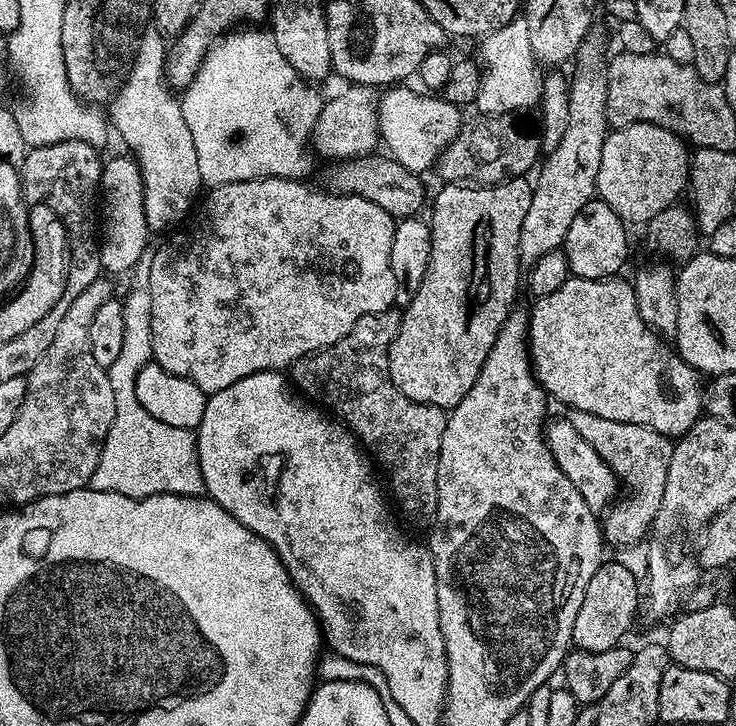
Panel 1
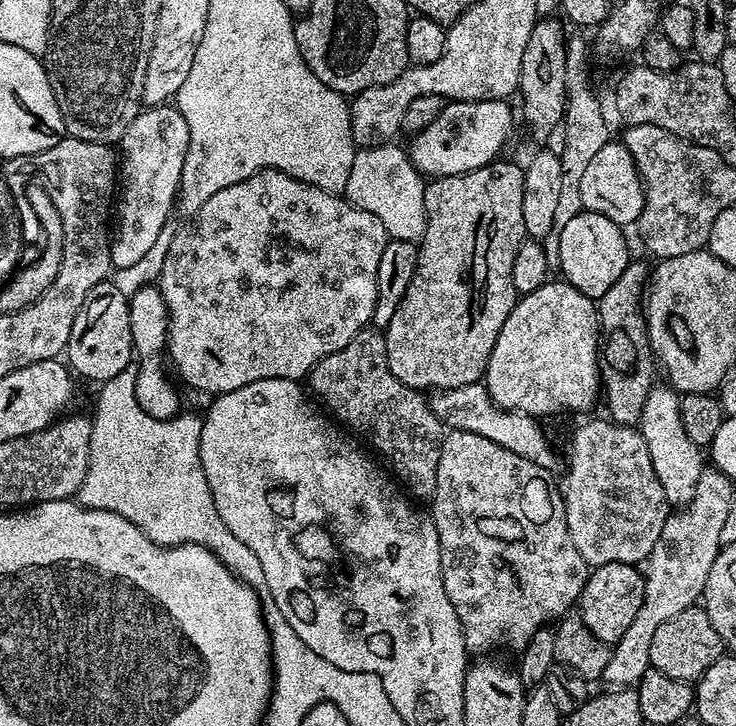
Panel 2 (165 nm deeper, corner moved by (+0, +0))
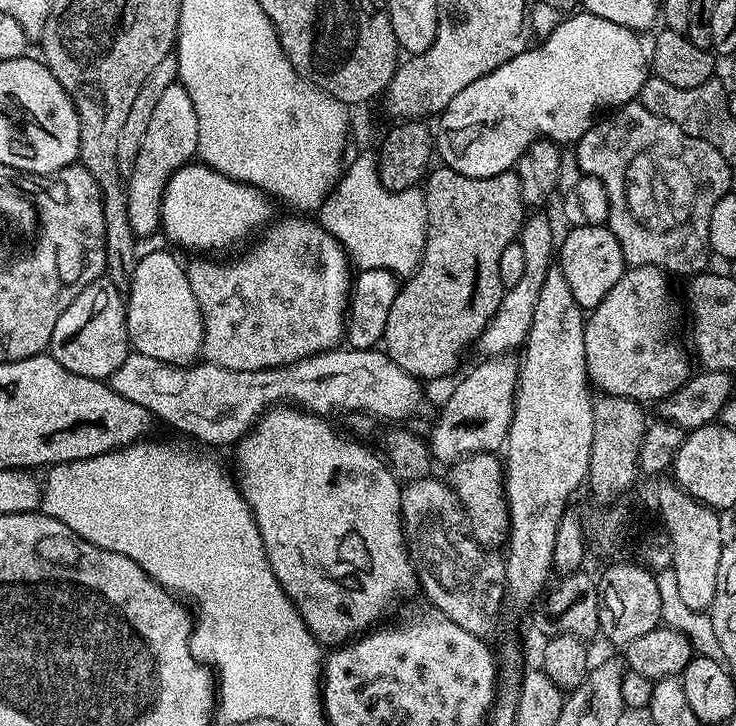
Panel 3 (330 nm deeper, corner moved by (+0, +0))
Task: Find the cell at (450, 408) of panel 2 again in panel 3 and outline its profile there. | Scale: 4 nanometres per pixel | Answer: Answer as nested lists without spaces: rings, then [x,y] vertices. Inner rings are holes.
[[[347,346],[337,347],[330,352],[320,352],[317,356],[308,356],[285,368],[263,368],[257,372],[250,370],[226,370],[217,364],[196,362],[191,366],[158,362],[158,358],[150,358],[147,354],[132,350],[114,370],[110,377],[113,390],[122,394],[122,398],[130,398],[130,402],[138,402],[138,406],[146,406],[157,421],[165,420],[172,428],[201,440],[204,444],[235,445],[248,435],[256,425],[257,419],[269,408],[280,406],[287,401],[313,416],[331,417],[331,412],[348,412],[347,414],[367,414],[373,418],[381,416],[384,420],[404,420],[412,416],[420,408],[424,400],[421,381],[415,376],[406,374],[402,366],[398,366],[389,358],[388,353],[376,348],[358,350]]]

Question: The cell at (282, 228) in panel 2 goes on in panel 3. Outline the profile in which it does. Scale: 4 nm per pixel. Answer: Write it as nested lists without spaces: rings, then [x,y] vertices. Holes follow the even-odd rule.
[[[304,214],[288,215],[292,216],[284,216],[281,220],[280,217],[273,219],[272,223],[259,233],[258,239],[251,245],[253,248],[249,252],[242,253],[237,260],[228,260],[225,264],[219,264],[216,261],[219,259],[216,258],[196,258],[193,259],[196,261],[192,265],[190,263],[187,265],[190,290],[194,290],[194,298],[198,298],[198,306],[202,310],[202,322],[204,323],[202,356],[207,363],[217,364],[226,370],[250,370],[251,372],[257,372],[263,368],[285,368],[287,364],[305,360],[308,356],[333,351],[344,340],[344,325],[348,318],[348,298],[352,294],[354,279],[354,268],[349,261],[348,253],[315,219]]]

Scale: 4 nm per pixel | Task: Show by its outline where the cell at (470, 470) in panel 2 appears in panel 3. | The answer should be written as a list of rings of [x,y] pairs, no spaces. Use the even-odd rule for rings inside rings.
[[[476,452],[473,456],[463,456],[458,461],[455,461],[447,469],[446,483],[452,492],[460,500],[464,506],[464,515],[466,517],[467,527],[470,529],[470,535],[473,540],[485,546],[500,546],[505,543],[508,529],[508,501],[504,494],[504,477],[506,475],[505,469],[496,461],[497,457],[490,452]]]

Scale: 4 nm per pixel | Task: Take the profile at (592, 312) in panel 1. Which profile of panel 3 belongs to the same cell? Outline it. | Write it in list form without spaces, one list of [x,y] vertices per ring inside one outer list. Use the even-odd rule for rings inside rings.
[[[508,356],[481,359],[477,368],[472,368],[456,384],[456,389],[448,396],[432,437],[426,443],[433,461],[451,465],[463,456],[473,456],[476,452],[495,453],[496,448],[505,447],[510,422],[514,418],[514,398],[516,397],[517,361]]]

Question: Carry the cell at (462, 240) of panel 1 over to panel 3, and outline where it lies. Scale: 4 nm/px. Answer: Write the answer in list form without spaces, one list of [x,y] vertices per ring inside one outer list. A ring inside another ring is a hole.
[[[433,167],[422,184],[424,205],[428,211],[428,237],[424,240],[424,253],[416,271],[400,284],[400,293],[394,298],[394,306],[390,306],[390,314],[386,318],[386,330],[382,341],[383,351],[388,353],[389,358],[398,366],[402,366],[402,370],[406,370],[406,374],[415,376],[421,382],[440,380],[443,376],[450,375],[459,366],[460,355],[471,344],[473,347],[479,341],[486,326],[494,318],[506,291],[502,278],[498,278],[498,262],[502,259],[502,250],[506,250],[506,246],[510,246],[519,237],[520,227],[524,225],[526,219],[526,205],[522,198],[522,190],[518,186],[515,171],[509,170],[502,174],[494,174],[490,178],[470,178],[458,174],[453,168],[439,167]]]

